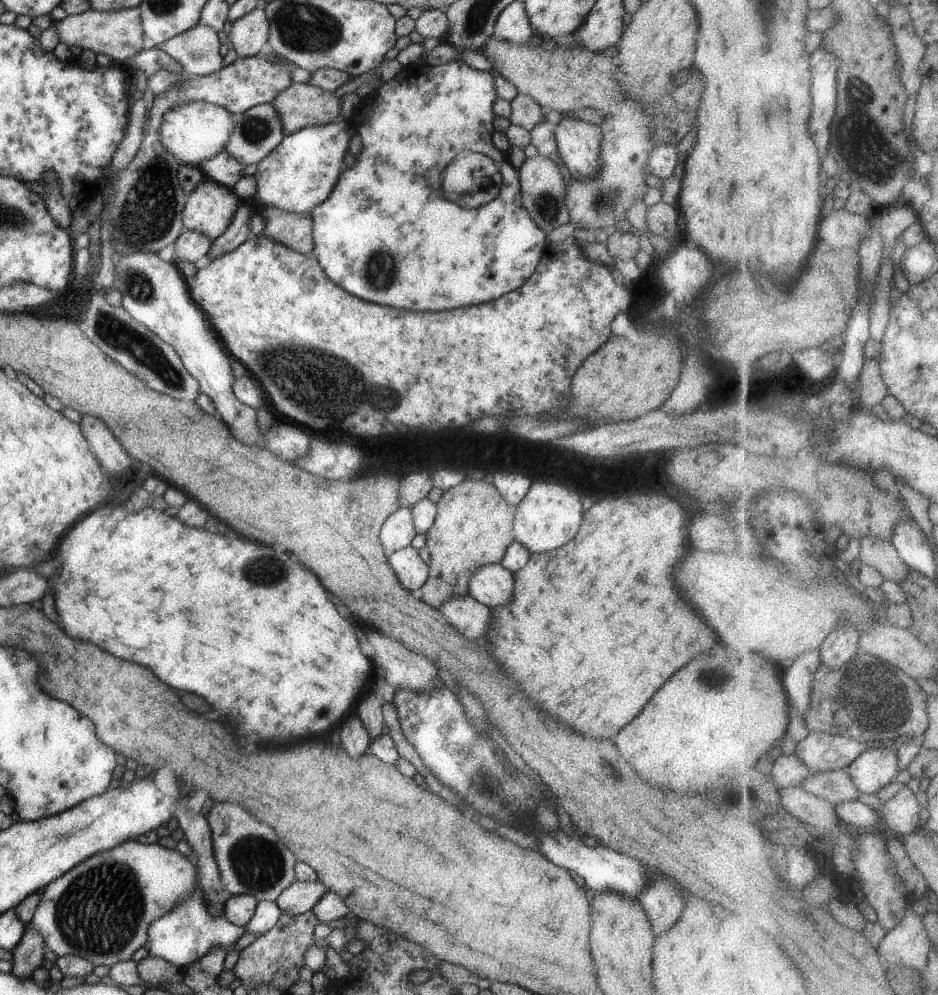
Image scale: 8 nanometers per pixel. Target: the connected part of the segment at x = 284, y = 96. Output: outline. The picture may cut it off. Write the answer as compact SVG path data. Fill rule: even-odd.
M293 83L272 100L280 114L282 130L290 135L307 127L328 125L341 116L340 98L307 83Z

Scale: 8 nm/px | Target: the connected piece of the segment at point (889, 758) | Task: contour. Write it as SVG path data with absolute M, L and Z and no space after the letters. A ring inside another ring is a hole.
M875 747L867 750L849 767L853 782L862 793L874 794L896 781L900 774L898 750Z

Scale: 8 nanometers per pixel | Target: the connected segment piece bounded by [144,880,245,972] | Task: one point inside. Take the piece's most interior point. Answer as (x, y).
(189, 931)

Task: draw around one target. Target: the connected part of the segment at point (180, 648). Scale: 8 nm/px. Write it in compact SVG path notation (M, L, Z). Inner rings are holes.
M102 506L94 510L90 516L84 516L80 522L76 522L68 530L68 534L58 544L58 552L54 554L54 558L66 560L62 564L60 574L52 578L56 612L60 616L60 622L66 634L72 636L74 640L98 644L100 648L104 648L106 652L122 660L148 666L168 686L174 686L176 690L188 690L192 694L206 698L214 708L228 710L230 712L228 718L236 726L240 744L246 744L248 732L254 732L260 742L272 742L272 744L292 744L292 742L322 736L338 722L344 722L352 712L356 711L360 699L375 688L369 681L372 672L371 659L362 654L356 629L346 618L338 614L336 606L328 598L328 592L322 588L322 584L318 584L318 578L310 574L306 568L302 568L300 564L290 562L288 554L274 552L272 548L250 542L250 540L242 540L242 538L232 540L220 534L212 534L204 528L190 528L186 524L180 524L178 518L172 518L154 508L138 510L134 514L122 506L120 508Z

